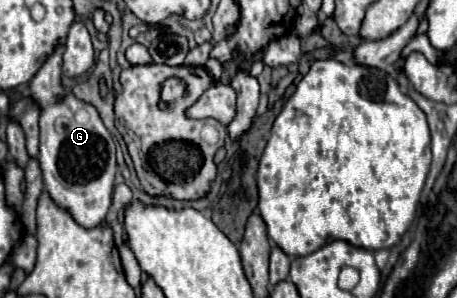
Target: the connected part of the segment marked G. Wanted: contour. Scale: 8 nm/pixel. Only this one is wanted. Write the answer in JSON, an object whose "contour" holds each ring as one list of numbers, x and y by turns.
{"contour":[[63,46,49,56,39,72,29,82,29,98,39,106,39,164,43,170,45,190,61,208,67,208,73,218,85,226,97,226,109,212,113,180,115,180,115,142,95,106,73,96,61,80]]}

